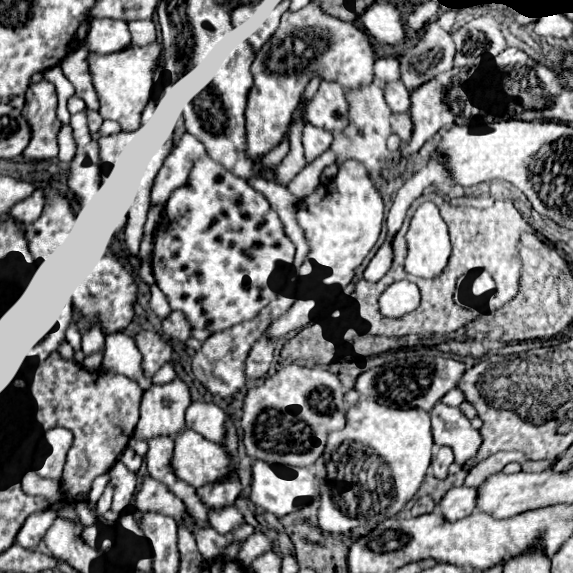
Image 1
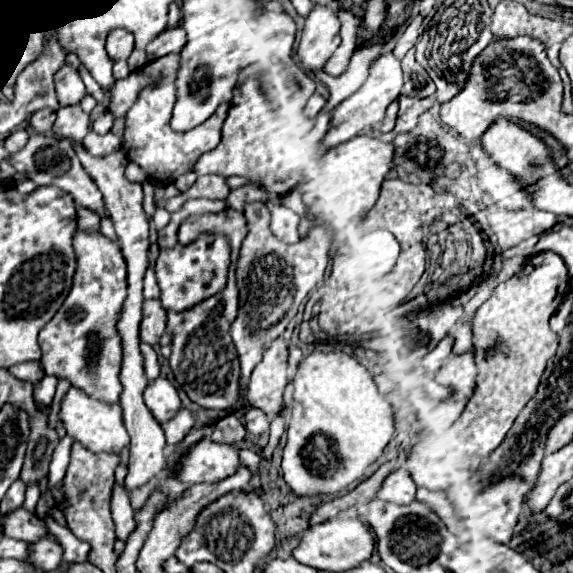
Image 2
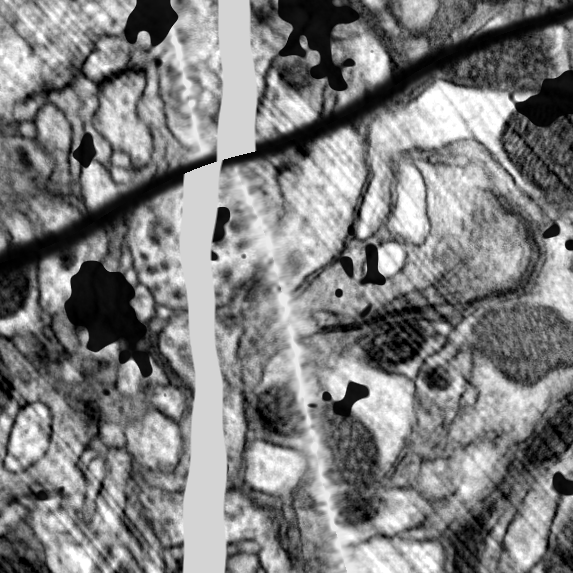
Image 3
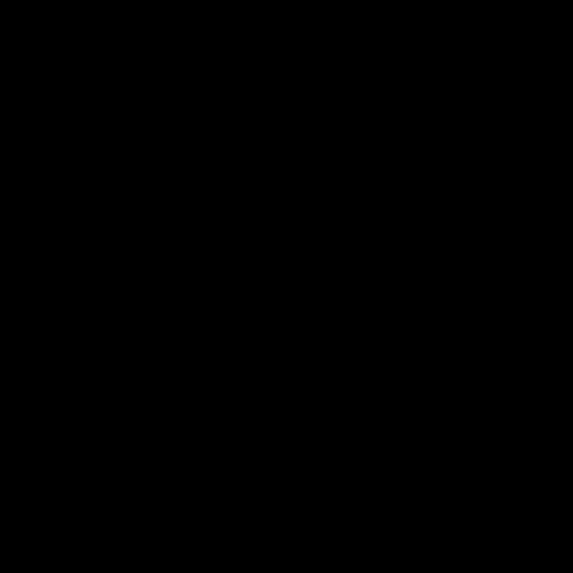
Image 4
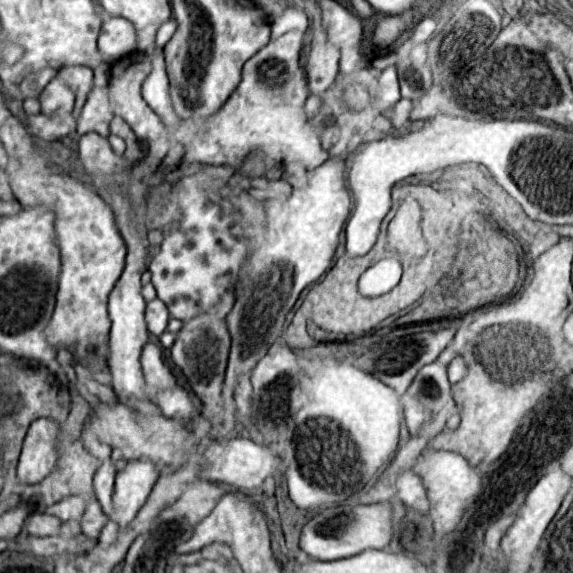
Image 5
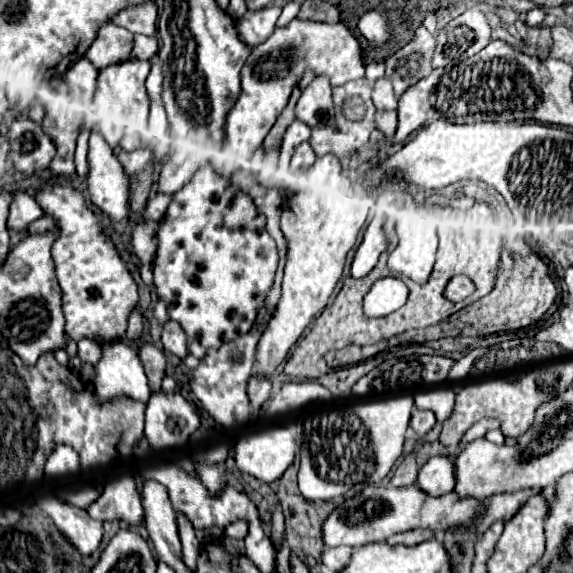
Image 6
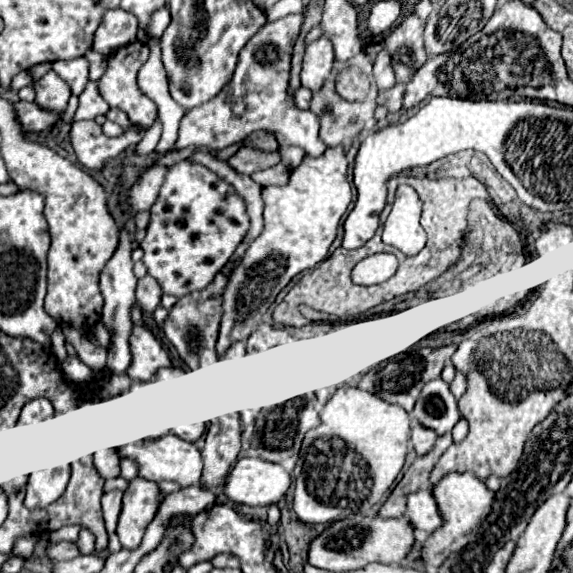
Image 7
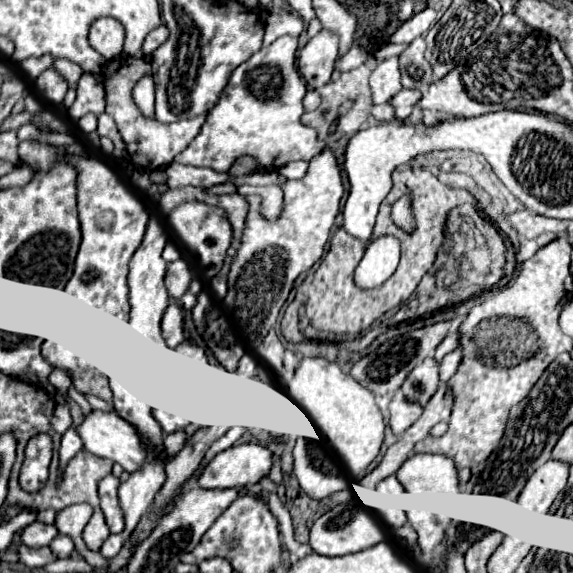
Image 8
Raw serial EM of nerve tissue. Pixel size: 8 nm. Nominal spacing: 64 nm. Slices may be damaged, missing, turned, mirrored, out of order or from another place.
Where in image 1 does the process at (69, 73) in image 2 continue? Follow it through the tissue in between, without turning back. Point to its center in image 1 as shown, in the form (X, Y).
(39, 110)

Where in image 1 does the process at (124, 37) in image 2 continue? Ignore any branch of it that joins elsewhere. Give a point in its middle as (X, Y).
(106, 36)

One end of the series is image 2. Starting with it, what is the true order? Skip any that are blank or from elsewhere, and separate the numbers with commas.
2, 8, 5, 7, 3, 6, 1

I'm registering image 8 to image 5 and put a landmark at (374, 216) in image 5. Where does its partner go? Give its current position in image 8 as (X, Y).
(374, 198)

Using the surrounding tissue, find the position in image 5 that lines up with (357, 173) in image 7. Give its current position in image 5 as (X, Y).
(359, 179)

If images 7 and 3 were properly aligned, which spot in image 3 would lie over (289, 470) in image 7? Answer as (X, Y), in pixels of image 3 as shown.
(298, 452)

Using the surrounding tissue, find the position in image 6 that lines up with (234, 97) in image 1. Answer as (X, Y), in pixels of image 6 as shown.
(221, 100)

